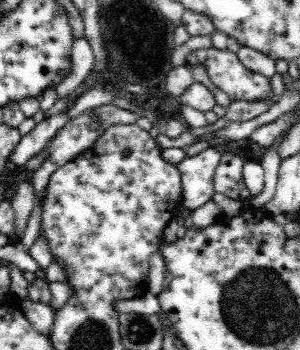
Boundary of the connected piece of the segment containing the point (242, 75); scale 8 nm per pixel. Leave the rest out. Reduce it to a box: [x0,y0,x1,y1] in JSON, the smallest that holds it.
[185,46,271,102]

